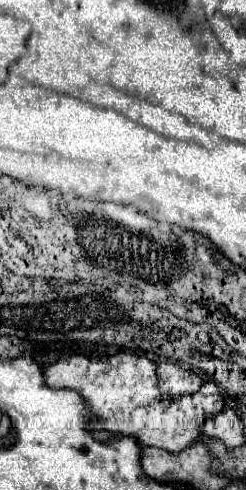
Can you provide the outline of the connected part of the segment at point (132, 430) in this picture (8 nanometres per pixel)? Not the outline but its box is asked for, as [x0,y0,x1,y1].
[44,353,224,453]

